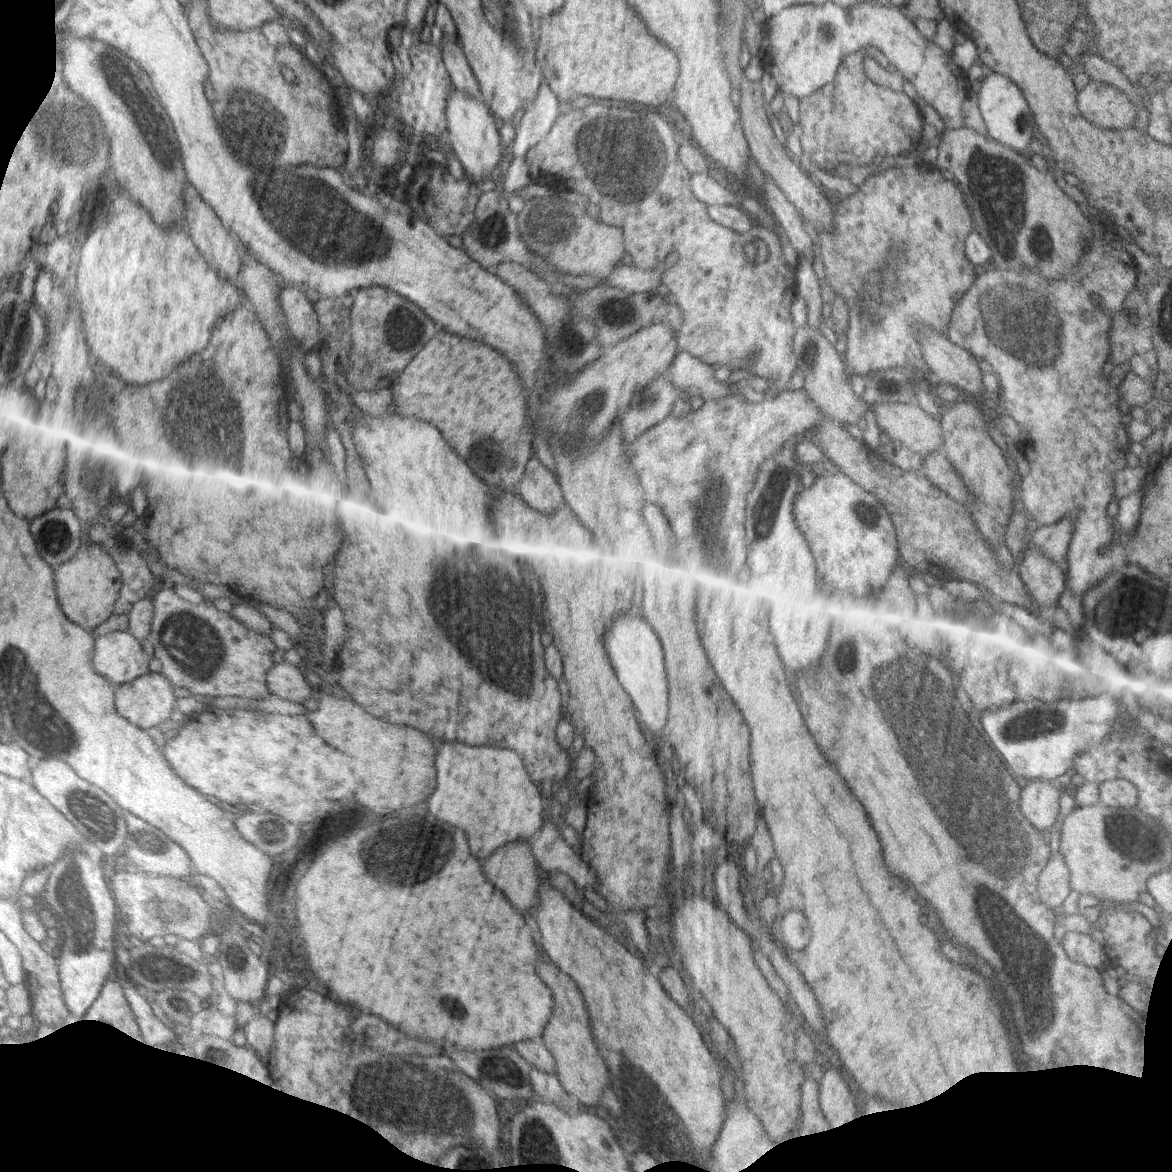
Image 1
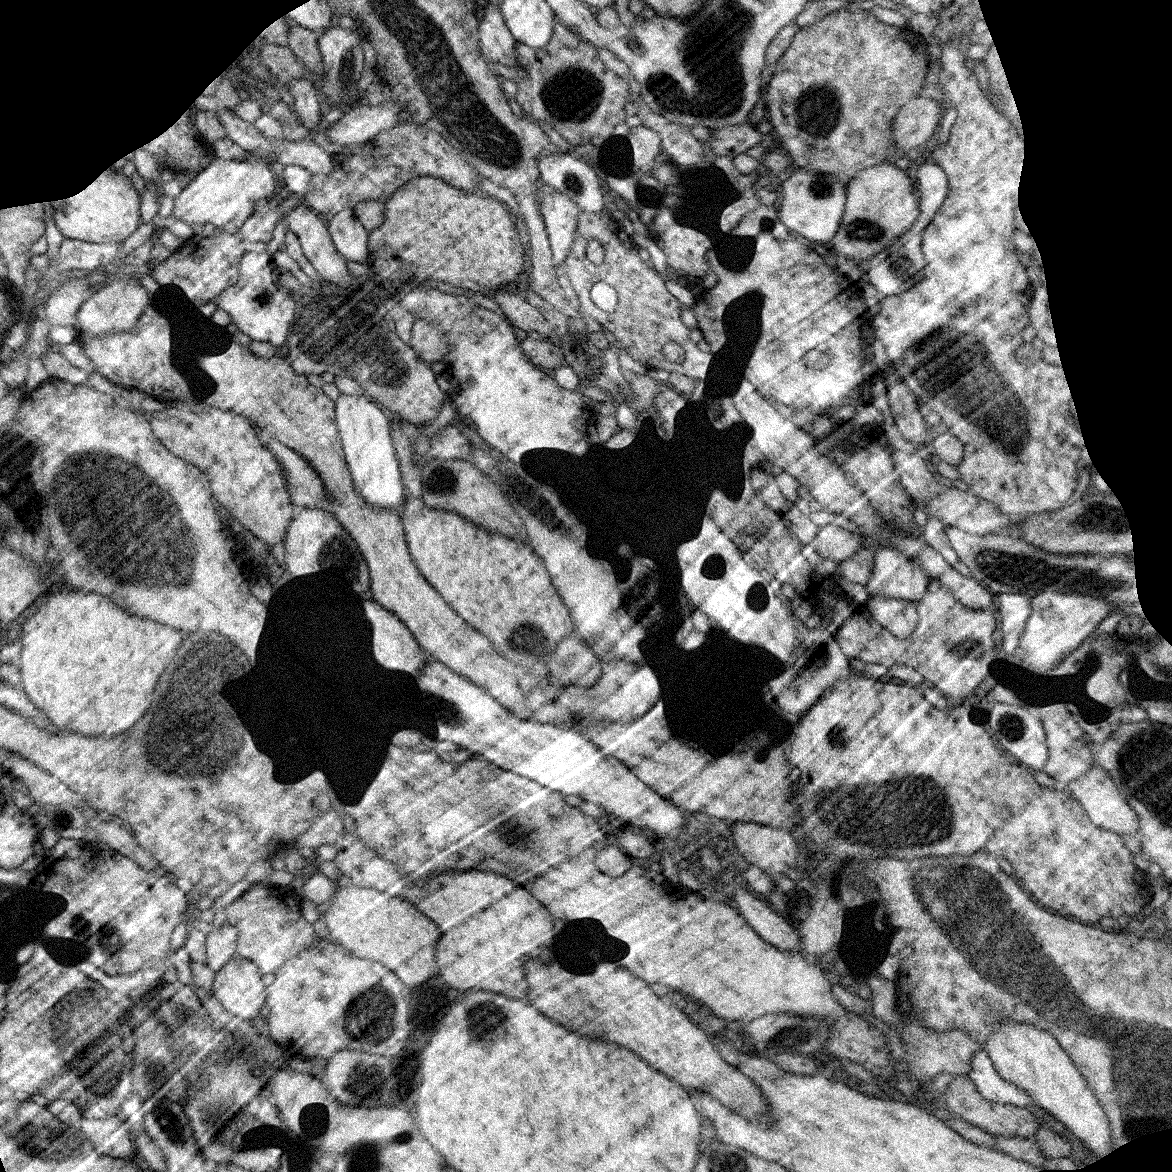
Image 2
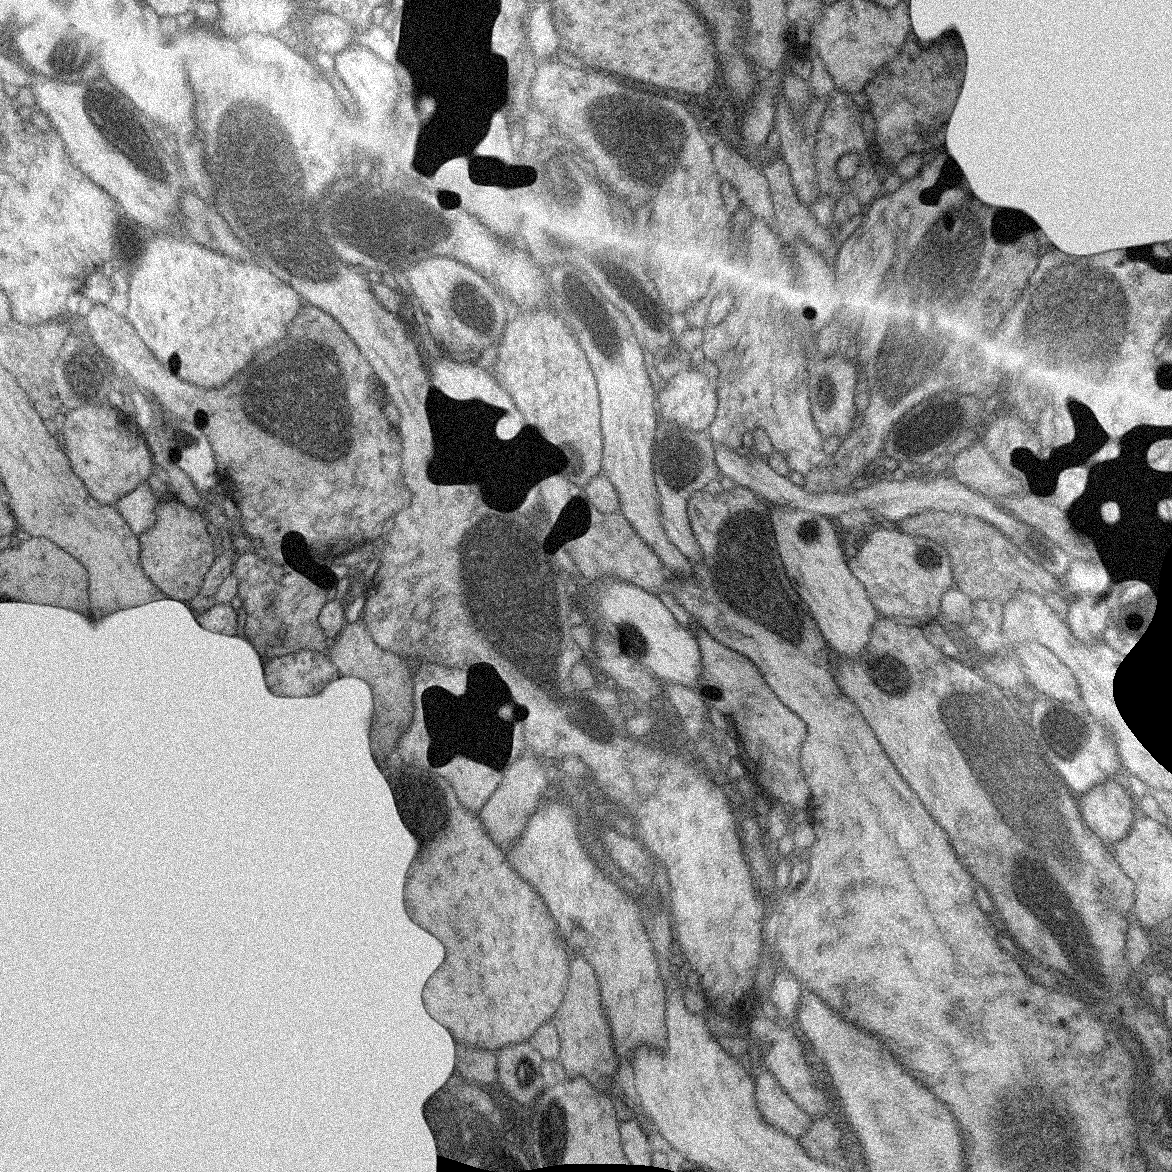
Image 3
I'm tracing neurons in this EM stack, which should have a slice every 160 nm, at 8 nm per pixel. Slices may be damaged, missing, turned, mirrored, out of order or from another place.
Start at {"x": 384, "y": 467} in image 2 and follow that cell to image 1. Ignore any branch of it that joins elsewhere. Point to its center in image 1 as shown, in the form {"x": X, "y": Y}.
{"x": 471, "y": 131}

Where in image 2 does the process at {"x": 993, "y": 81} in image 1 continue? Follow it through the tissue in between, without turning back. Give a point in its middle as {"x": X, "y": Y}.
{"x": 813, "y": 206}

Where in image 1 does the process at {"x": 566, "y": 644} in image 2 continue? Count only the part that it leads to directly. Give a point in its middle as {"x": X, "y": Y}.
{"x": 537, "y": 487}

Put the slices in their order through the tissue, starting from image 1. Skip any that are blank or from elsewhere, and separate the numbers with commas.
1, 3, 2

